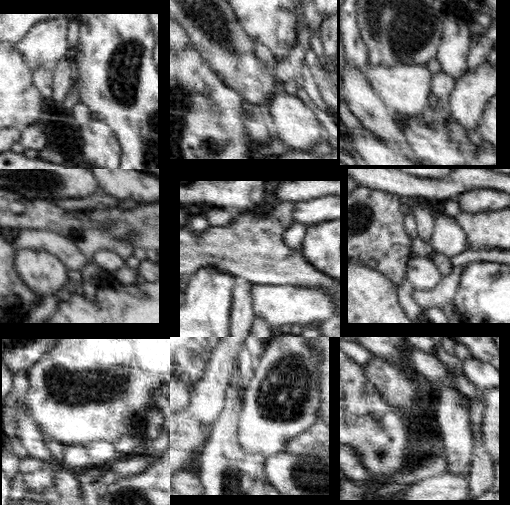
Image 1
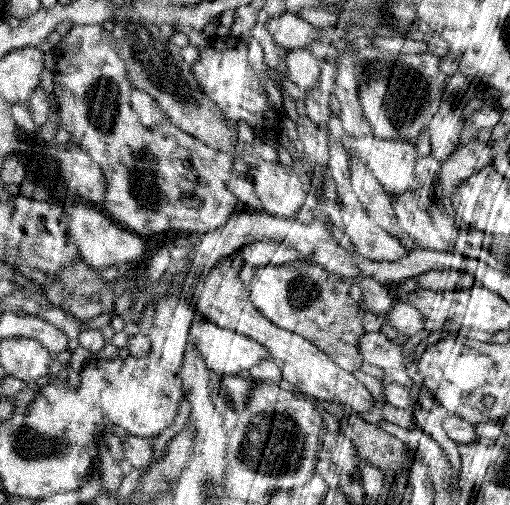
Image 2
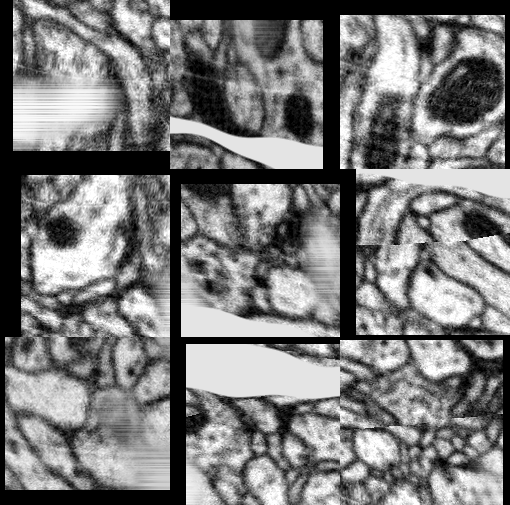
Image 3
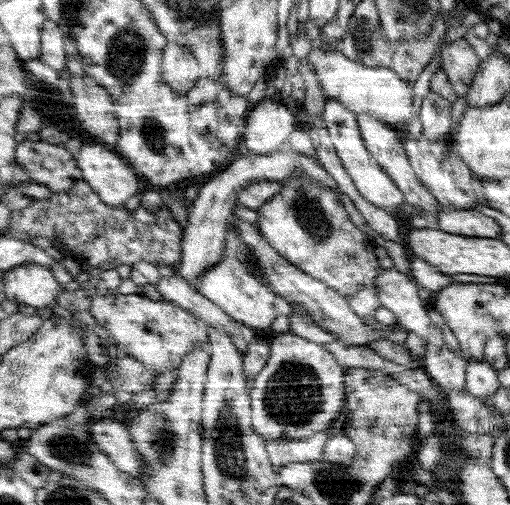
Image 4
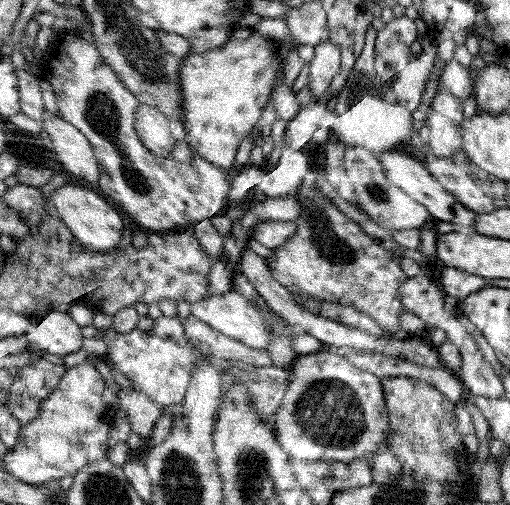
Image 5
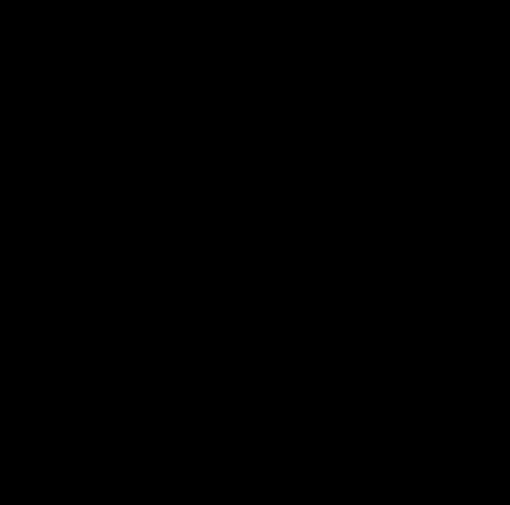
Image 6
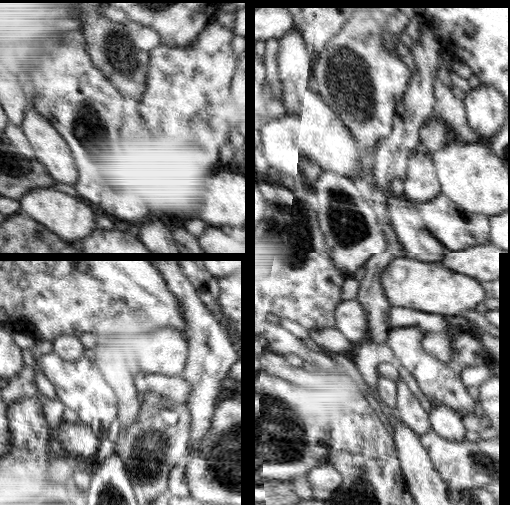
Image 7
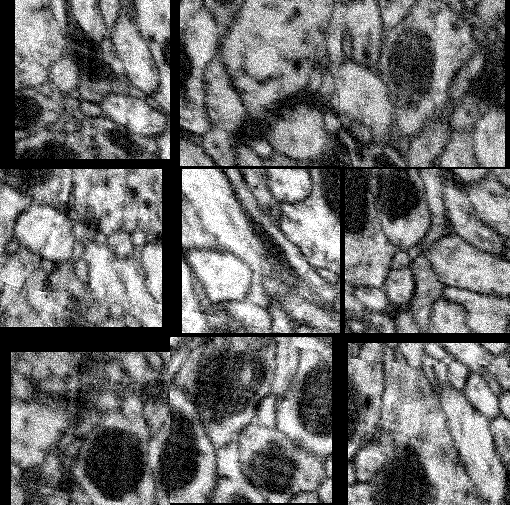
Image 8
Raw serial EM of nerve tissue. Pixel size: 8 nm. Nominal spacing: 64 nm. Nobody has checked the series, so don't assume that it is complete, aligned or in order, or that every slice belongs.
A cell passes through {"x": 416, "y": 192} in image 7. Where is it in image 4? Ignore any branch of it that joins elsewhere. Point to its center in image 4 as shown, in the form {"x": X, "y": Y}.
{"x": 436, "y": 115}

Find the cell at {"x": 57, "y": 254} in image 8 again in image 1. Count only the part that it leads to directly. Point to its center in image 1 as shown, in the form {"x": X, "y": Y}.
{"x": 46, "y": 273}

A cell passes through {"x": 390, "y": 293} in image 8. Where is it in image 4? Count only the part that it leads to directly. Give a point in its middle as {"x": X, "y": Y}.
{"x": 396, "y": 291}

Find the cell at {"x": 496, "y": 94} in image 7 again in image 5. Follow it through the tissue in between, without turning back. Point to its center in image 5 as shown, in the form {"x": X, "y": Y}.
{"x": 494, "y": 87}

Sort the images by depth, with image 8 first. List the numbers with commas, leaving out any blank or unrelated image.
8, 7, 5, 4, 3, 2, 1

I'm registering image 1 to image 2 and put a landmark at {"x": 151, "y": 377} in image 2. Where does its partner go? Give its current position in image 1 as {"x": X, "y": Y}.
{"x": 195, "y": 333}

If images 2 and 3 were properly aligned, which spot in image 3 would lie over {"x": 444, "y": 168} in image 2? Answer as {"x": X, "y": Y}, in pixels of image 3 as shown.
{"x": 131, "y": 394}

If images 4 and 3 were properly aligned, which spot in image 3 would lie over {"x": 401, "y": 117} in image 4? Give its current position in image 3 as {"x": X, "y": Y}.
{"x": 72, "y": 419}

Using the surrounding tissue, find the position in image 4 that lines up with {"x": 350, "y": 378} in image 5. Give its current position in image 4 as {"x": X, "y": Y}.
{"x": 317, "y": 363}

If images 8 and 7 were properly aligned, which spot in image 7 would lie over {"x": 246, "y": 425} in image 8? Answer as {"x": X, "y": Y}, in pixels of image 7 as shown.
{"x": 167, "y": 497}

